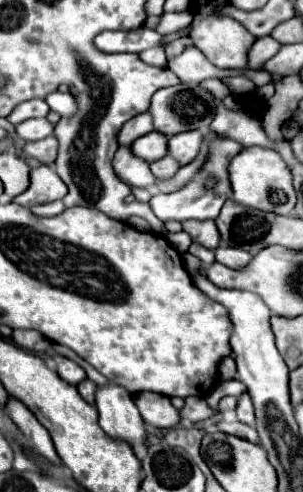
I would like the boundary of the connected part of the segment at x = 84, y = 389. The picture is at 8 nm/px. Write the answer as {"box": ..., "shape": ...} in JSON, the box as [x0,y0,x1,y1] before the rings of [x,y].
{"box":[77,379,97,405],"shape":[[[89,379],[81,381],[81,383],[77,385],[77,391],[79,391],[79,395],[81,395],[89,405],[95,403],[95,391],[97,391],[97,385],[95,385],[93,381],[89,381]]]}

